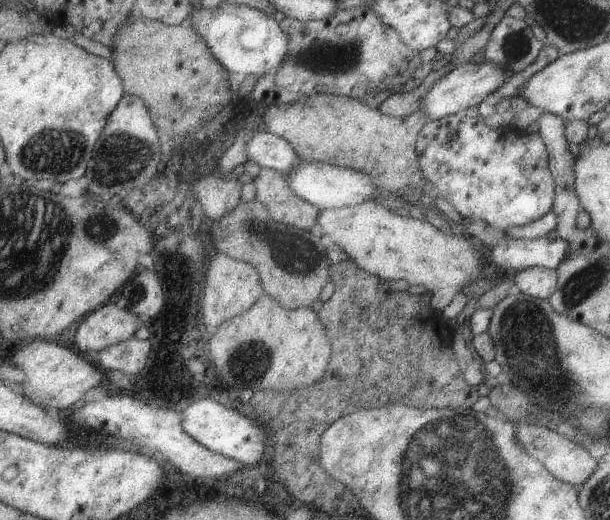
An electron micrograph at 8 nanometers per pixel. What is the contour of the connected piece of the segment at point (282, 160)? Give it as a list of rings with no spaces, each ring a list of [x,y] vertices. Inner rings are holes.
[[[269,131],[257,133],[247,142],[246,156],[247,160],[257,162],[263,168],[273,168],[283,173],[291,172],[303,162],[295,146],[286,138]]]

